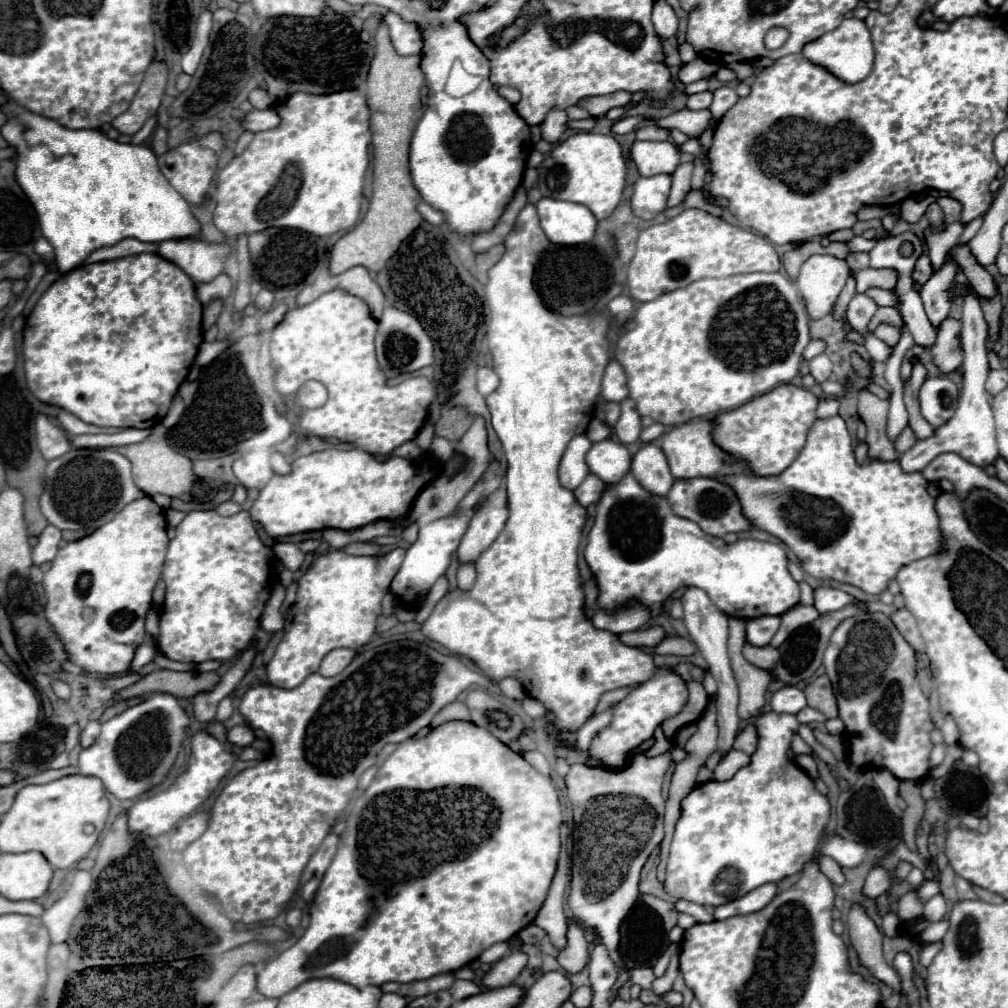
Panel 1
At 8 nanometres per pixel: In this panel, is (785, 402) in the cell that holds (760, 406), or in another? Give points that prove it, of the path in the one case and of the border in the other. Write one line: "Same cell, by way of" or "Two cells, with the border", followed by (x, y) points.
Same cell, by way of (772, 396)

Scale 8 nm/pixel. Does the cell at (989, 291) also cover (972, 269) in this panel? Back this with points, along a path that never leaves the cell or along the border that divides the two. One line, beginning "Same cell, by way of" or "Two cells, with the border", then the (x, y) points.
Same cell, by way of (979, 280)

